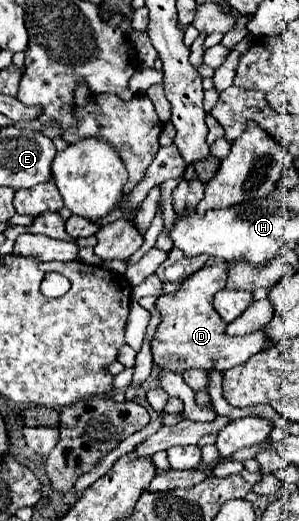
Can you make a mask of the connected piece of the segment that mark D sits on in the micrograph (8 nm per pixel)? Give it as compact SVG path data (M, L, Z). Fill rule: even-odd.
M211 264L189 276L177 292L157 298L155 308L161 314L161 322L151 338L153 366L157 370L171 370L175 374L183 374L191 368L225 372L237 364L247 362L253 354L265 348L267 338L263 332L247 336L225 336L227 322L221 322L221 316L217 316L211 304L213 296L225 286L225 280L227 264Z

